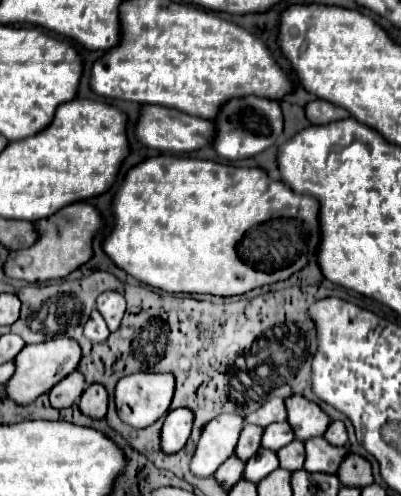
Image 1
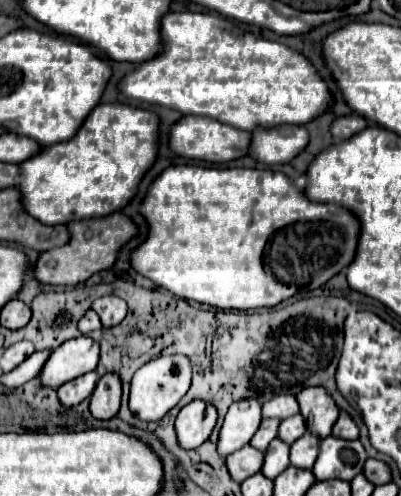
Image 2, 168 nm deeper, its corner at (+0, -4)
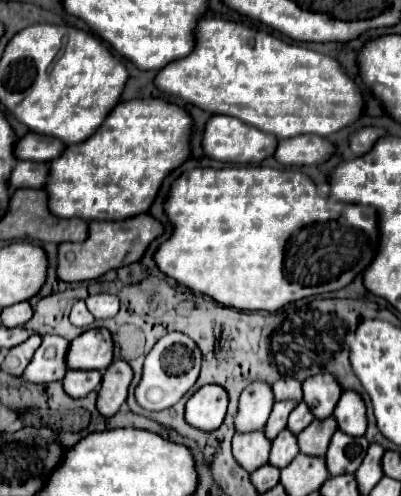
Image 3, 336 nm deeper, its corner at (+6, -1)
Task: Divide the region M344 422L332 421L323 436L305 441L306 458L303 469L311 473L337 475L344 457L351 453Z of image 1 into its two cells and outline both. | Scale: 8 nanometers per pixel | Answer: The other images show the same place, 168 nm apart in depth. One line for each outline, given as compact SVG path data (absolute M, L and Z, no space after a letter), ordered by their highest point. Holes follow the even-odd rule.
M332 421L328 426L326 432L323 435L327 442L338 447L347 445L348 432L344 422L342 421Z
M323 436L305 441L306 458L303 469L311 473L337 475L344 457L351 453L348 445L338 447L326 441Z

